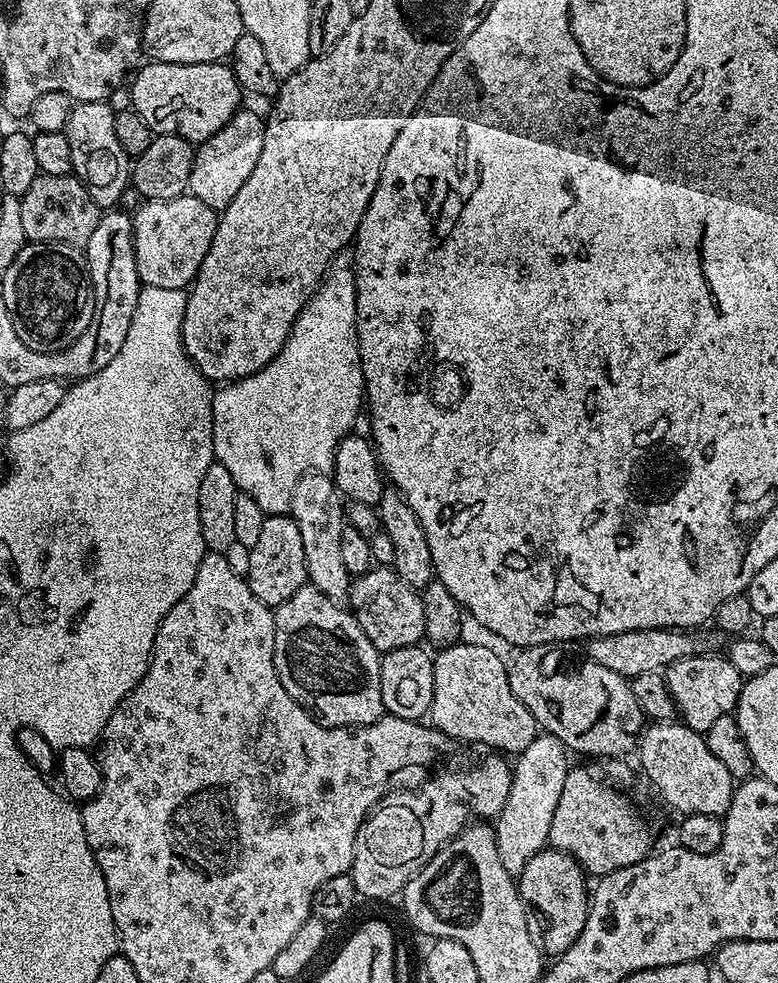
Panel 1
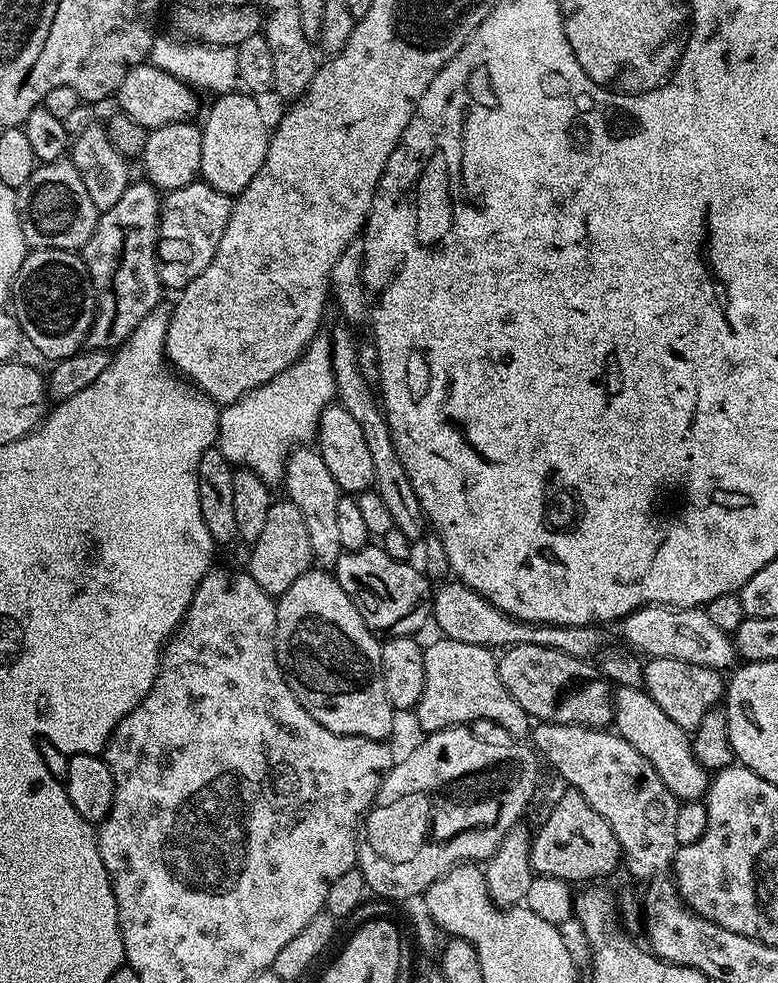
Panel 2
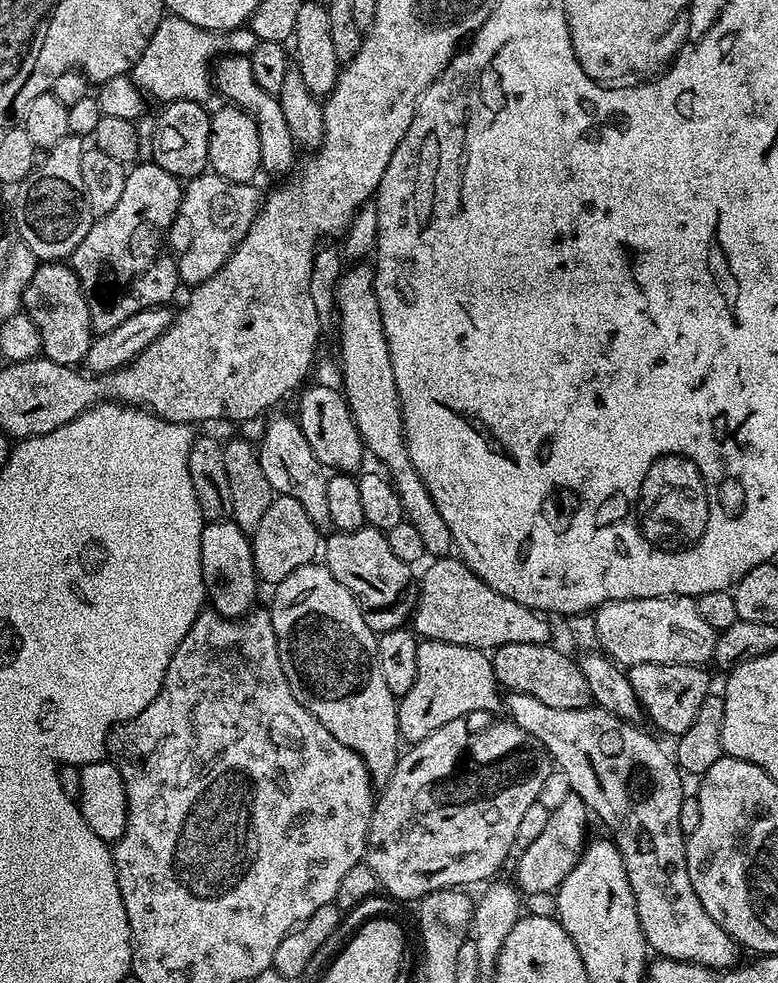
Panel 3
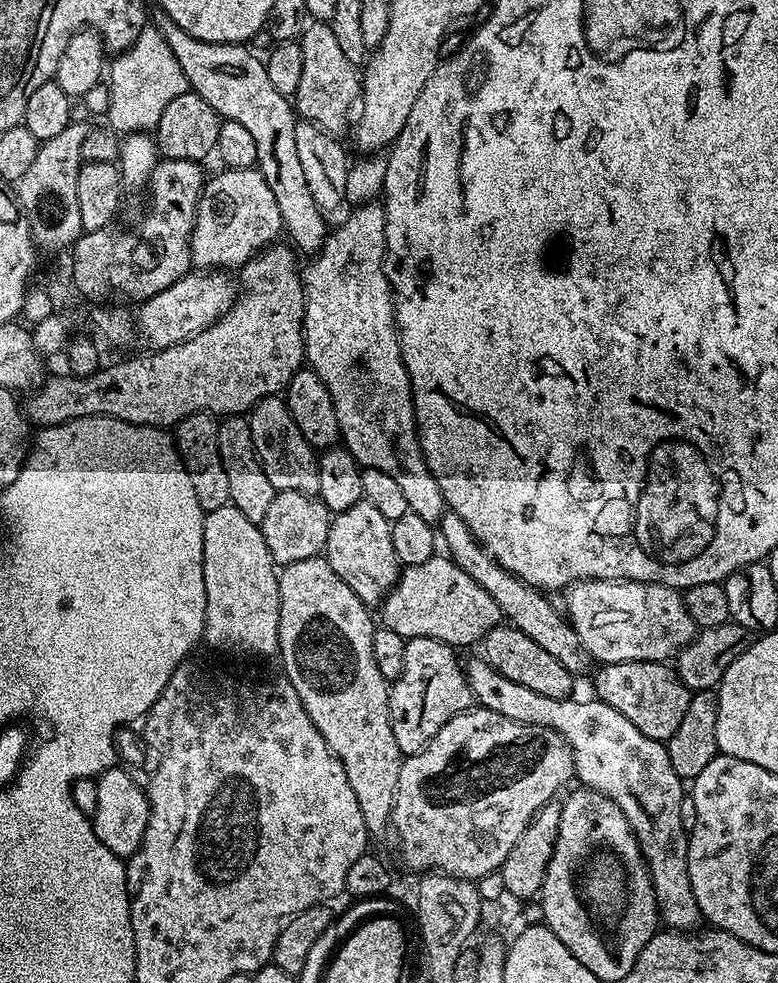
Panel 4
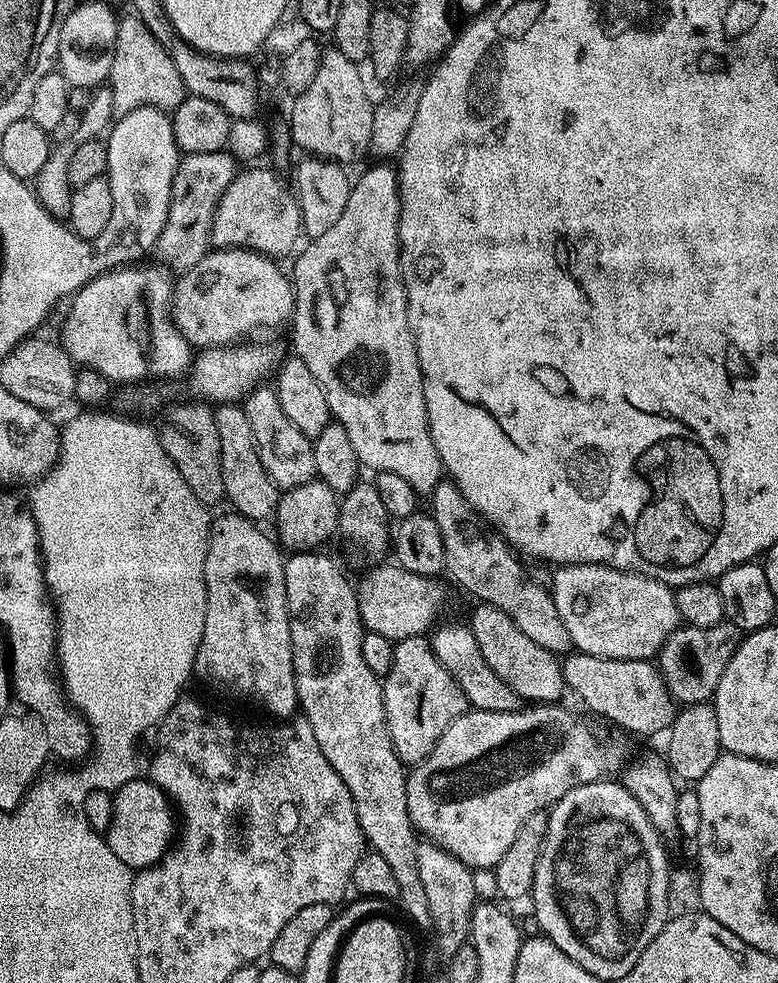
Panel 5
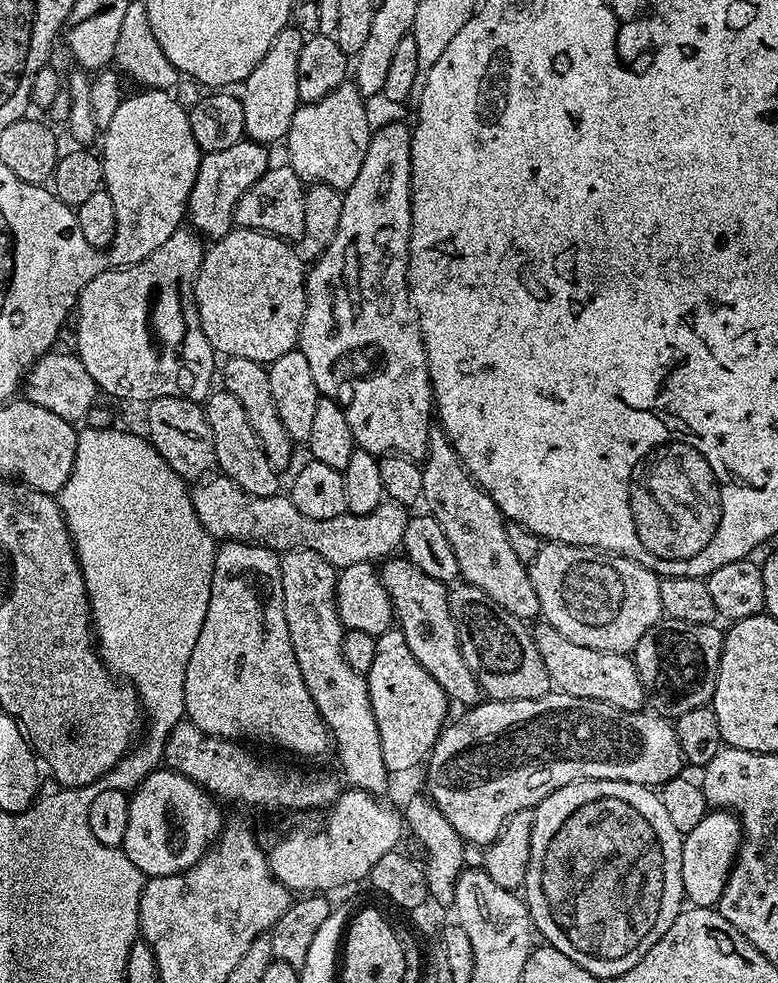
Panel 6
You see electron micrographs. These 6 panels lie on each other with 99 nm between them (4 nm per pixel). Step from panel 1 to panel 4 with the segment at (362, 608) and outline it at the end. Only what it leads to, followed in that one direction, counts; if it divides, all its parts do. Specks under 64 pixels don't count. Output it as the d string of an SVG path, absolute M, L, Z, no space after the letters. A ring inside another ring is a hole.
M359 500L350 510L342 510L331 517L328 525L328 537L323 557L358 594L358 598L369 606L376 606L391 592L393 585L400 578L402 565L394 554L394 538L392 537L392 521L382 518L382 513L368 500Z

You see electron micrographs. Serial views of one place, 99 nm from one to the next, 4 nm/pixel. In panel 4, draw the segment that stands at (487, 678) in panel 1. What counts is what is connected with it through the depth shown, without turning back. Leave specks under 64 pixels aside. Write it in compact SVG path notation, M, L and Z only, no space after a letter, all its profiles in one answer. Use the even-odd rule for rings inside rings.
M434 638L407 641L402 674L391 681L388 690L390 726L394 730L394 742L398 742L398 750L404 756L421 752L434 738L434 734L438 734L438 730L450 722L450 718L473 707L464 664L455 654L453 645L443 644Z

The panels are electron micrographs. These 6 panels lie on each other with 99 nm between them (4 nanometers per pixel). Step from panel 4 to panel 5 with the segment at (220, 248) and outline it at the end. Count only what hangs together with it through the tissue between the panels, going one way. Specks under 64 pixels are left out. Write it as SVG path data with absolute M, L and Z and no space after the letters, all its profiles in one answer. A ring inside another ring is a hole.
M260 166L245 167L248 168L245 172L244 169L237 171L234 182L226 186L226 194L222 194L214 210L212 243L217 248L250 247L273 258L291 257L297 251L296 243L302 240L300 207L289 185L287 188L280 184L270 169L256 167Z

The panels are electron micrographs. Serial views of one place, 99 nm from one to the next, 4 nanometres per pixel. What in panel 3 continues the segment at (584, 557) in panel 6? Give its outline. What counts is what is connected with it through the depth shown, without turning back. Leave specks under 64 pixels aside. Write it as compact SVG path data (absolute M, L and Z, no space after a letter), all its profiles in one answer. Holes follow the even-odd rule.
M659 596L611 600L595 609L594 619L600 648L621 666L634 664L707 665L714 654L718 635L703 618L698 618L691 596Z

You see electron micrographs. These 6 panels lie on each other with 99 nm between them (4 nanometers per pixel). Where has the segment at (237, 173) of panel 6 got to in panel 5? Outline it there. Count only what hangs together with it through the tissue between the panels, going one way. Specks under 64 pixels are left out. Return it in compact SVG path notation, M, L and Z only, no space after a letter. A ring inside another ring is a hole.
M227 150L210 154L184 154L179 157L165 228L155 245L155 251L160 252L159 259L173 273L183 274L198 266L198 262L202 262L202 258L213 247L214 210L222 194L226 194L226 186L234 182L237 171L238 161Z

